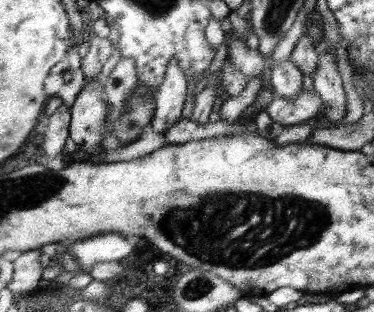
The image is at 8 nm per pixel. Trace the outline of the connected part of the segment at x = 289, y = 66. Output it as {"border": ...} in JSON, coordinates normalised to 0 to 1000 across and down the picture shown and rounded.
{"border":[[[778,189],[743,205],[727,199],[719,205],[725,228],[725,276],[730,279],[733,308],[751,314],[786,314],[805,295],[810,282],[810,240],[794,215],[789,199]]]}

